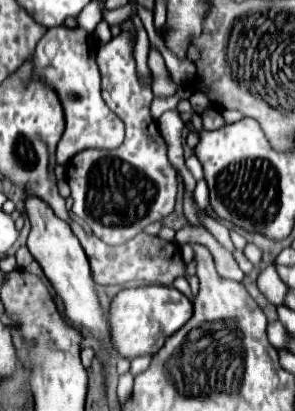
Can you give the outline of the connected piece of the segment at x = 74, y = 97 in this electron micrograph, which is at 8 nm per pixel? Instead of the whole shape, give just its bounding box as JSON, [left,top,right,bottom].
[31,25,123,165]

